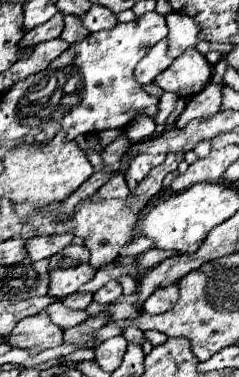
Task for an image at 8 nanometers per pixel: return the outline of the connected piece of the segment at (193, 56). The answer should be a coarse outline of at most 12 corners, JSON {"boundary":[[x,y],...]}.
{"boundary":[[187,50],[155,78],[181,98],[199,94],[211,64]]}

